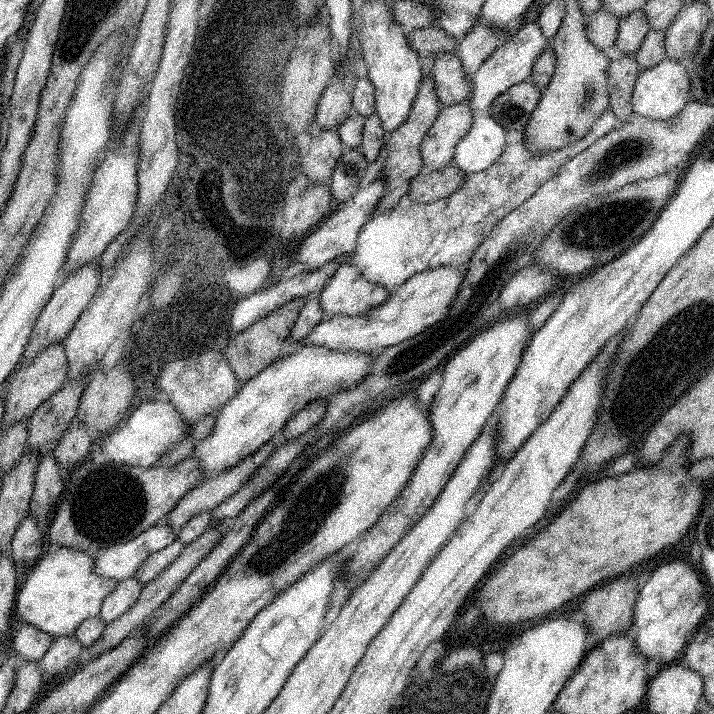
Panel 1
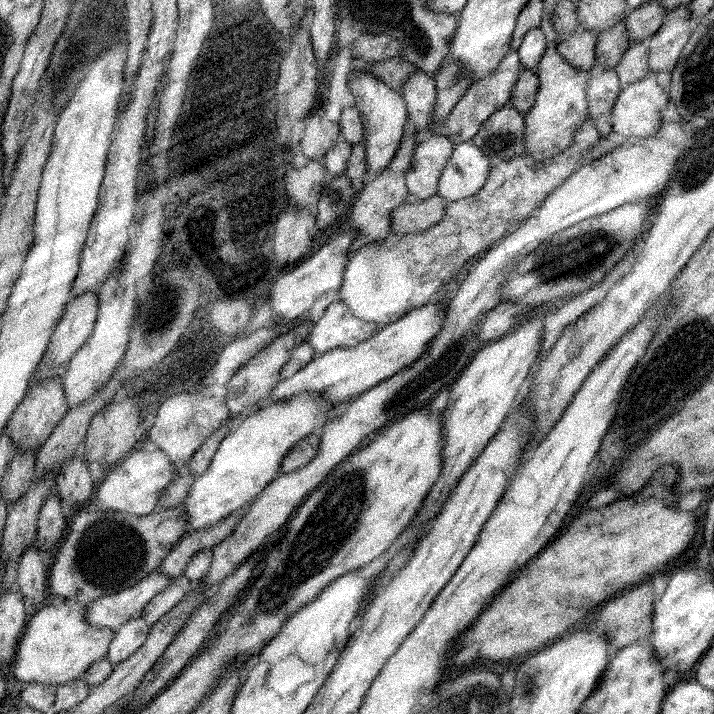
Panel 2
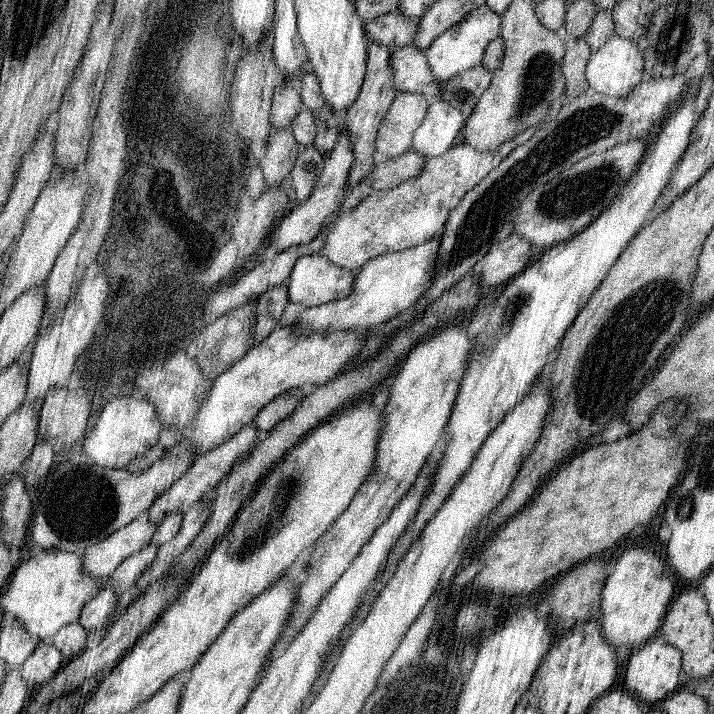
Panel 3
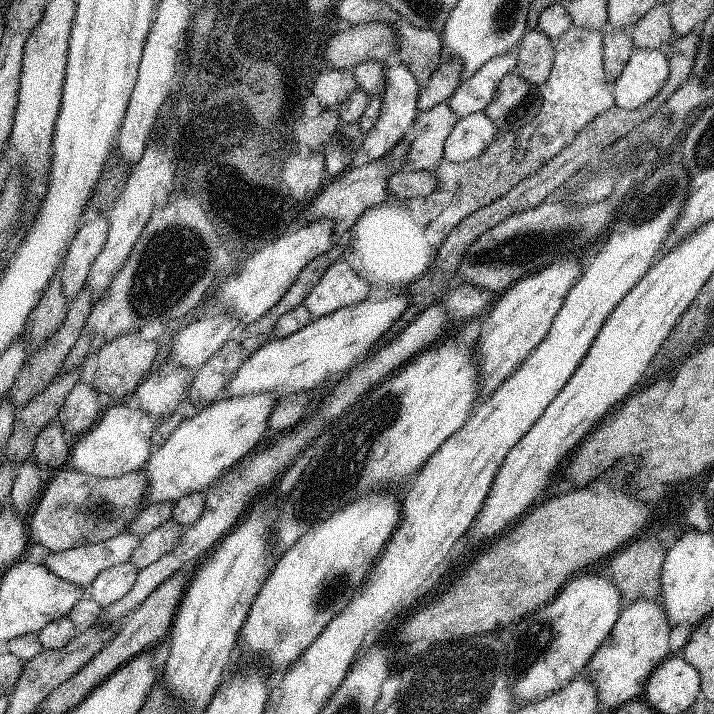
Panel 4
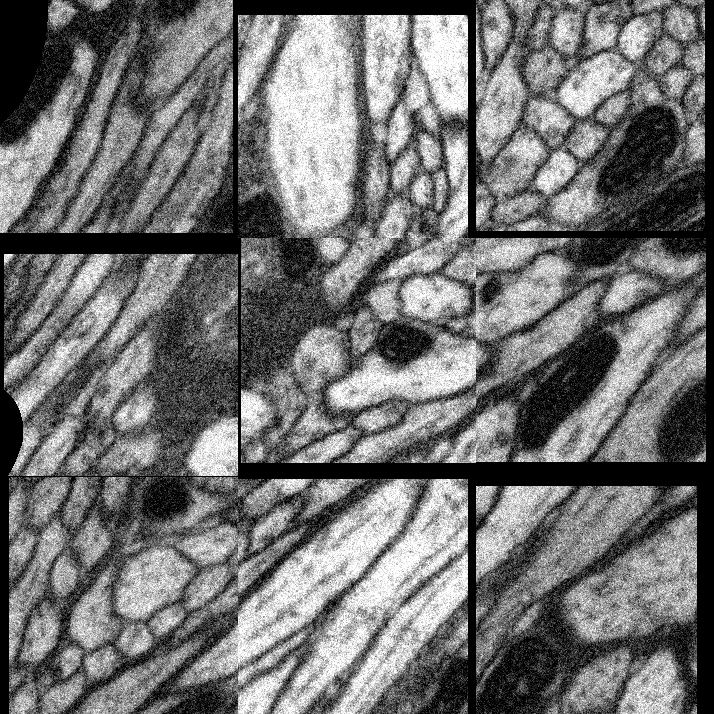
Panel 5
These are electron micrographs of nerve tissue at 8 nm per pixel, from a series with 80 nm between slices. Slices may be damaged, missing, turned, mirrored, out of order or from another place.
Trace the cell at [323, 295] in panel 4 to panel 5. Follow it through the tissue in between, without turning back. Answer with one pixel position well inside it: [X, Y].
[432, 298]

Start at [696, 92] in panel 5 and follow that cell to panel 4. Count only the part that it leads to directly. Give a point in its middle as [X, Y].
[628, 5]

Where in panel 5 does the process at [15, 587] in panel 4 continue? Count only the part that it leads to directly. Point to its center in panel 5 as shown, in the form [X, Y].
[151, 580]

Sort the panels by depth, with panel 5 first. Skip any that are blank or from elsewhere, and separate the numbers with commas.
5, 3, 1, 2, 4

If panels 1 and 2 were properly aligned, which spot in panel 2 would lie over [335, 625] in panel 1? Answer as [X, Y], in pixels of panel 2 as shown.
[345, 661]

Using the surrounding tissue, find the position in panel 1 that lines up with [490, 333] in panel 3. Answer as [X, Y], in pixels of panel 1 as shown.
[528, 352]

